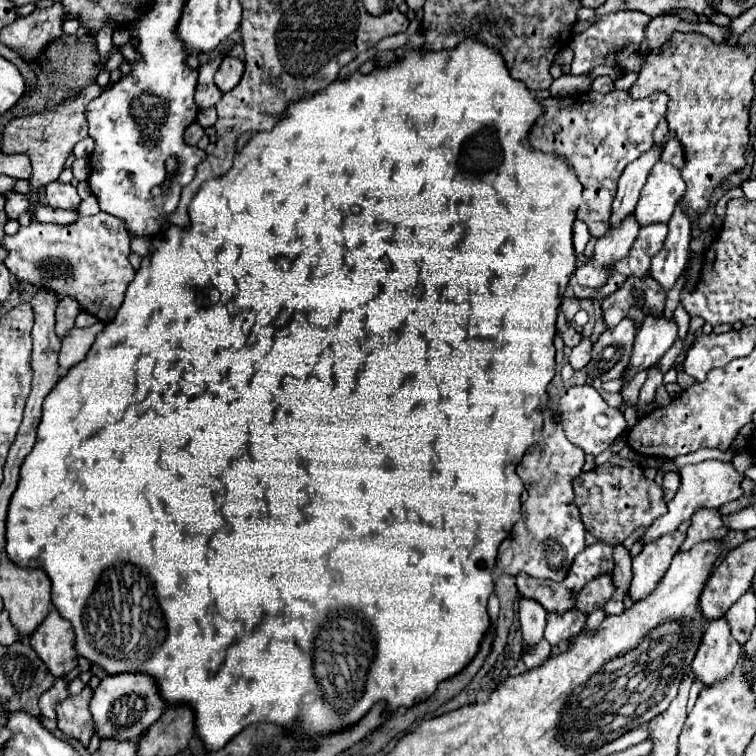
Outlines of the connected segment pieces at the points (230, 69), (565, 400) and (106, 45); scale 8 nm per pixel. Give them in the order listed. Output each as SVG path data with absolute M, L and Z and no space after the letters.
M225 56L223 62L221 62L221 66L219 66L219 70L215 72L215 84L217 84L217 88L221 92L233 90L239 84L239 80L241 80L243 70L245 70L245 66L243 66L243 62L239 58Z
M591 384L573 386L573 388L565 390L559 396L557 412L559 412L559 420L563 424L567 440L571 444L583 448L585 454L593 454L593 456L607 450L615 442L615 438L621 436L625 432L625 428L627 428L623 412L619 408L611 408Z
M99 32L97 38L97 50L101 56L109 56L111 50L113 50L113 40L111 40L111 34L113 32Z

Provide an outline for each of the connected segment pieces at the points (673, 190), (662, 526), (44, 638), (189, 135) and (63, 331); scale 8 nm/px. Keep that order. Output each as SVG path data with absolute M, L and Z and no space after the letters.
M657 162L649 172L649 178L639 194L639 202L635 208L635 218L639 226L669 222L683 192L685 182L679 170L671 164Z
M705 460L701 464L689 464L687 468L683 468L681 474L681 486L677 490L677 494L673 496L673 500L667 504L669 512L659 516L639 538L643 544L657 540L659 536L667 534L667 532L675 532L679 528L679 524L683 520L689 520L699 508L719 508L735 498L741 496L741 480L743 476L737 474L733 470L733 466L729 462L721 462L721 460Z
M51 610L31 634L29 644L43 660L47 670L55 678L61 678L77 666L77 652L73 640L75 638L71 632L71 624L67 624L67 620L63 620L55 610Z
M193 122L193 124L185 130L185 142L191 144L191 146L195 146L195 144L203 138L203 134L205 134L203 126L201 126L199 122Z
M63 298L63 300L59 302L59 306L57 306L55 332L57 332L57 336L59 336L61 340L63 340L63 338L69 334L69 330L75 326L75 318L77 318L79 312L81 312L81 310L79 310L79 304L75 304L75 300Z

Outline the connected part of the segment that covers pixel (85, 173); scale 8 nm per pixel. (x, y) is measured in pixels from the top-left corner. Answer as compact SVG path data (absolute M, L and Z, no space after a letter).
M79 158L76 159L71 167L73 176L79 180L87 180L90 176L91 169L88 158Z

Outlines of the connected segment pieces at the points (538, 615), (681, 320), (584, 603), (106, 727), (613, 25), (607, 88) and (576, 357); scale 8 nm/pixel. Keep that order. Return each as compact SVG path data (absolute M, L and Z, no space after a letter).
M521 600L519 602L519 618L521 618L521 632L525 650L533 648L539 640L543 640L543 630L547 624L547 612L535 600Z
M681 304L675 310L675 322L679 326L679 338L683 338L687 334L687 328L689 328L689 314L681 308Z
M605 572L603 576L597 576L579 592L579 600L575 604L577 610L583 614L591 614L593 610L599 610L607 604L607 600L615 594L615 584L613 584L613 572Z
M115 674L105 676L99 686L93 690L93 698L89 704L89 712L93 716L95 734L101 740L115 738L115 740L135 740L143 736L143 732L159 720L159 716L165 710L165 702L159 696L159 690L155 688L155 682L151 676L141 674Z
M625 10L625 12L611 12L611 14L605 14L601 16L595 24L591 24L587 30L579 32L579 34L573 34L571 38L571 44L573 44L573 52L575 52L575 58L571 62L571 74L587 74L589 70L593 70L595 66L613 66L613 68L621 68L621 64L615 62L615 56L623 52L623 72L621 74L627 74L627 72L641 72L641 68L645 66L647 62L647 56L641 54L641 42L645 38L645 30L647 30L647 24L651 22L653 18L643 14L643 12L631 12L631 10Z
M599 76L599 78L595 78L595 80L593 80L591 90L593 90L593 92L607 94L607 92L611 92L611 90L613 90L613 80L611 80L609 76Z
M583 336L581 342L569 354L569 364L573 366L573 370L581 370L591 360L591 350L593 350L593 340Z

